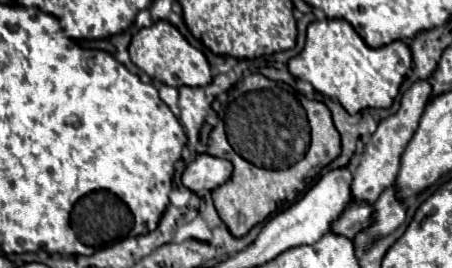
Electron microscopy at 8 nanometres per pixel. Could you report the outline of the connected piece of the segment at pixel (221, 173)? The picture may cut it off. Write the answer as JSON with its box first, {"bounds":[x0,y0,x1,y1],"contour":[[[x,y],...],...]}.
{"bounds":[183,154,233,190],"contour":[[[199,154],[183,172],[183,184],[193,190],[213,190],[221,184],[225,184],[231,178],[233,164],[229,160],[211,156],[211,154]]]}

